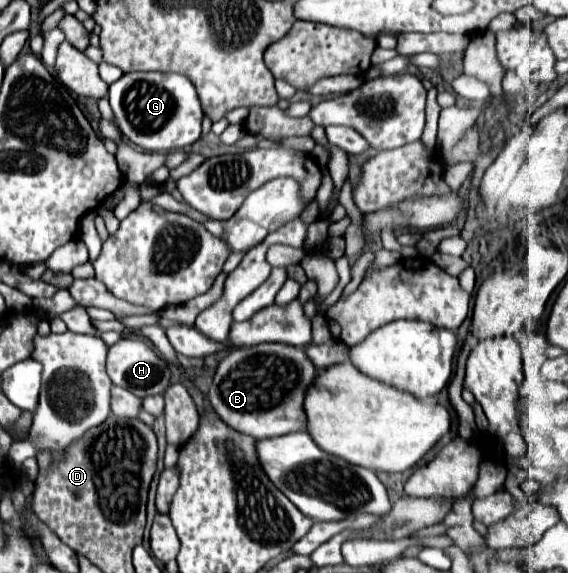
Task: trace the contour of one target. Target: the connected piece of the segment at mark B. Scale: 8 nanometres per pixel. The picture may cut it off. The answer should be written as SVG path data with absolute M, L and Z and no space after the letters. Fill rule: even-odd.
M257 344L251 348L235 348L227 358L219 362L207 398L215 406L223 422L235 426L235 430L239 430L241 434L251 434L255 440L265 440L307 428L303 402L315 378L317 378L317 368L307 358L303 348L289 344Z

